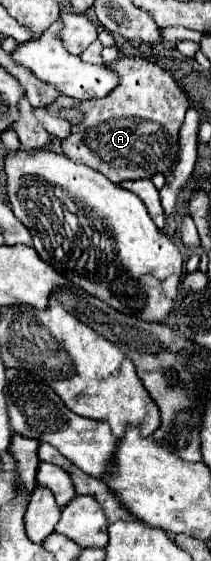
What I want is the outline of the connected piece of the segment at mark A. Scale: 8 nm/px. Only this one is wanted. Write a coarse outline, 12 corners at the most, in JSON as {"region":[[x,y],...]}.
{"region":[[122,55],[106,97],[82,113],[64,155],[112,183],[178,163],[188,97],[168,71]]}

